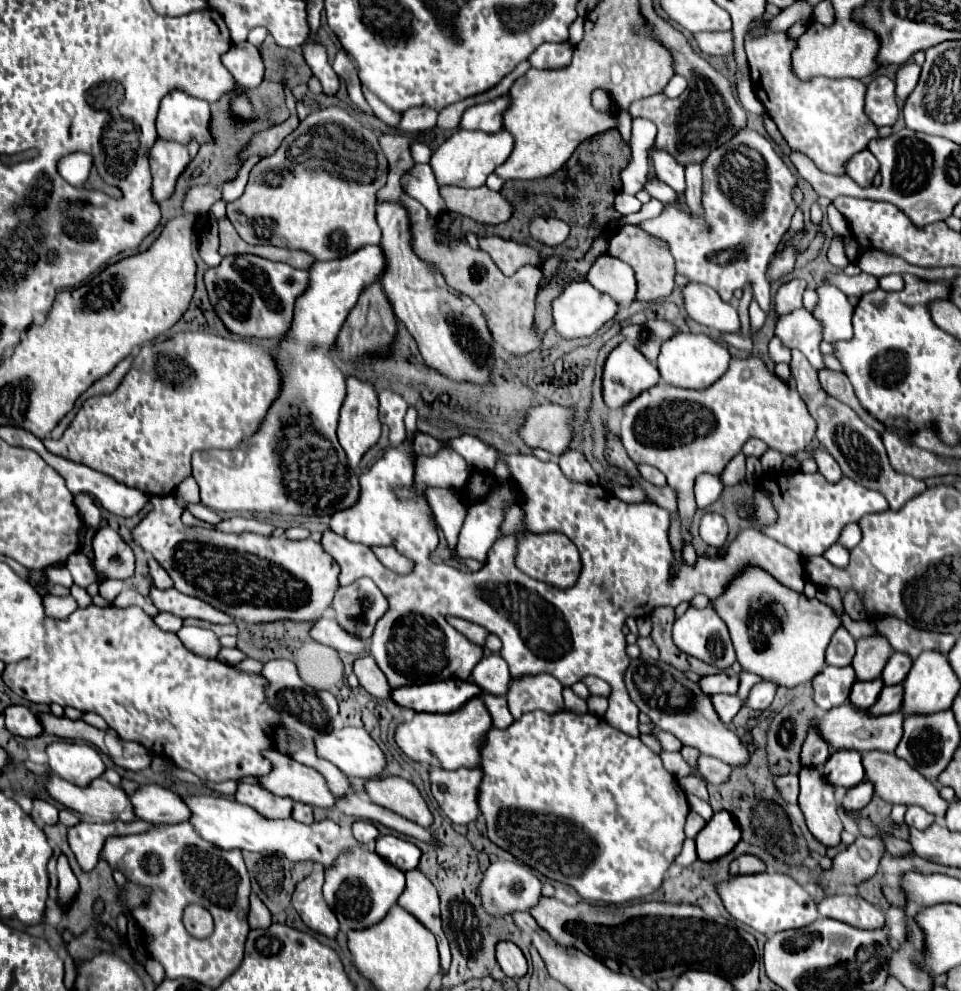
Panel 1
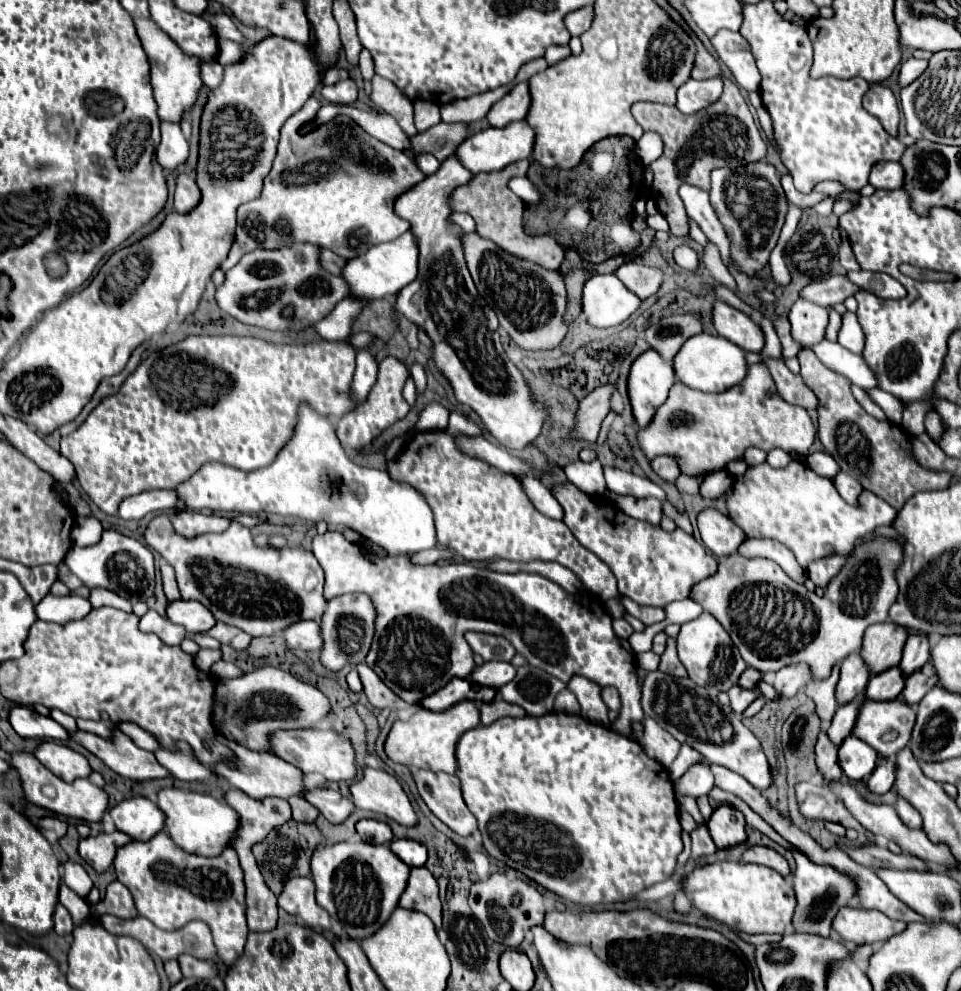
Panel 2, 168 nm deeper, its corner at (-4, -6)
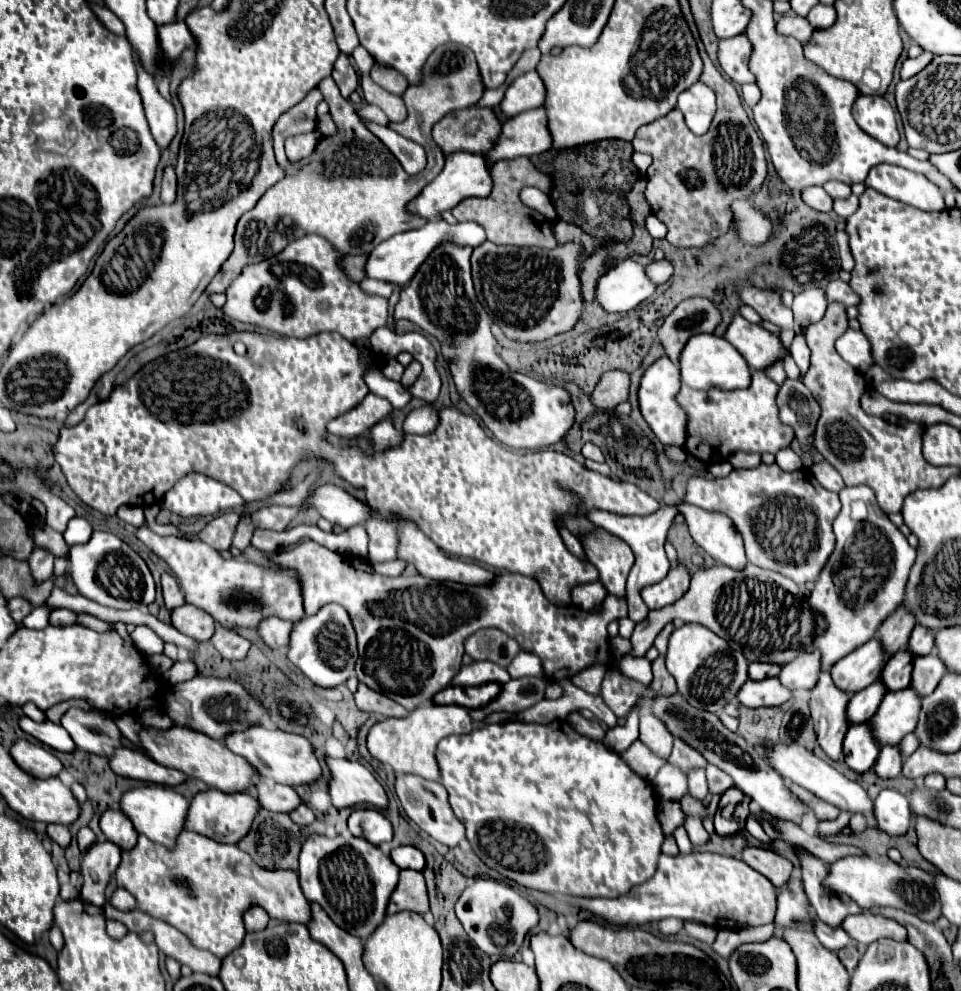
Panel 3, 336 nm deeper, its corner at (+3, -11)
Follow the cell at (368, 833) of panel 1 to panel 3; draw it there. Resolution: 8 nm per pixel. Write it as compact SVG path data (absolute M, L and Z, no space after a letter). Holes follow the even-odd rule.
M356 810L348 818L348 830L356 838L364 838L370 844L384 844L392 842L392 824L390 820L378 810Z

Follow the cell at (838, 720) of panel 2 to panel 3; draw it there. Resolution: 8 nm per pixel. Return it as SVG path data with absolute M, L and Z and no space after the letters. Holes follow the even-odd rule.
M880 682L870 684L868 688L864 688L862 692L856 692L846 708L846 718L848 724L864 724L866 720L870 720L878 708L878 704L882 702L886 690Z

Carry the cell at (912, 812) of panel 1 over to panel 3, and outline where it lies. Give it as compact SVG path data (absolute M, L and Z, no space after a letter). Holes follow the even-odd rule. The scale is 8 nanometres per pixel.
M882 790L874 800L878 828L890 836L904 836L910 828L908 798L896 790Z

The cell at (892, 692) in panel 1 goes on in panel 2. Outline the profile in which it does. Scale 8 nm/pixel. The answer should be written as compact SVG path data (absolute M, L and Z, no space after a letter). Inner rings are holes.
M927 661L919 671L915 671L913 675L907 675L907 683L901 693L901 699L909 705L917 705L923 699L923 695L937 683L939 683L939 677L935 673L935 667L931 661Z

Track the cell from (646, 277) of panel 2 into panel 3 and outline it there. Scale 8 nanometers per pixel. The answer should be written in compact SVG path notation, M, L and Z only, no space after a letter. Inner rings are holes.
M668 260L650 262L646 266L646 272L648 272L648 278L658 286L658 284L664 284L672 276L672 264Z

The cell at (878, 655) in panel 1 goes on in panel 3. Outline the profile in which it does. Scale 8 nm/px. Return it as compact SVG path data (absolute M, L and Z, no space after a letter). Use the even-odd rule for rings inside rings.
M904 608L892 612L892 616L888 616L880 624L878 638L882 642L886 658L894 656L894 652L902 652L904 648L908 648L910 632L912 632L914 626L916 626L914 616L910 616L910 612L906 612Z

